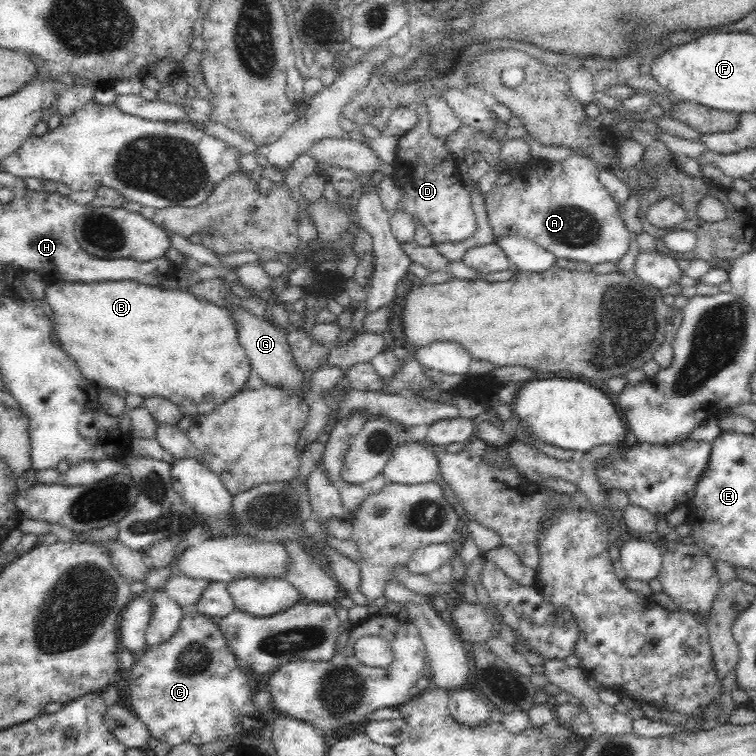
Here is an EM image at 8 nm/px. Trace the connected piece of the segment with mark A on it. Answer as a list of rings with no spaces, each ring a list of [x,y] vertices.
[[[576,155],[570,156],[566,160],[560,162],[543,161],[532,157],[523,165],[508,169],[508,172],[510,172],[513,176],[512,184],[507,187],[502,187],[498,191],[491,189],[484,198],[488,221],[490,221],[492,231],[494,231],[494,240],[502,235],[518,234],[524,238],[529,238],[538,246],[541,246],[544,250],[551,252],[555,258],[565,258],[566,260],[573,260],[574,262],[585,262],[590,266],[594,266],[594,264],[602,264],[602,262],[624,262],[624,256],[628,254],[630,231],[626,228],[626,226],[624,226],[618,211],[616,210],[616,201],[608,194],[608,191],[604,188],[604,186],[600,184],[599,178],[597,177],[599,168],[600,166],[596,164],[596,161],[591,160],[587,156]]]

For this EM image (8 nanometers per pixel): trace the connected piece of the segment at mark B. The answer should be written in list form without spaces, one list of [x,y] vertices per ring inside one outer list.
[[[135,280],[102,281],[102,282],[68,282],[58,281],[46,286],[43,301],[48,306],[48,320],[51,324],[51,336],[55,342],[70,357],[76,365],[79,374],[86,380],[95,383],[95,386],[124,390],[127,394],[139,394],[142,397],[158,395],[170,399],[179,408],[180,413],[192,417],[196,414],[209,413],[216,405],[222,404],[227,398],[238,393],[241,386],[248,381],[248,370],[251,368],[244,349],[237,341],[237,330],[232,324],[231,314],[224,306],[201,301],[188,290],[165,290],[160,287],[149,286]]]

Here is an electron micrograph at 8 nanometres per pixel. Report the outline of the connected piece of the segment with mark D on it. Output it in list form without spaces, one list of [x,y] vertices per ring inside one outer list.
[[[419,102],[415,107],[418,122],[399,138],[396,161],[389,169],[403,192],[399,207],[408,211],[414,220],[424,223],[433,244],[466,240],[480,226],[470,193],[463,187],[457,161],[448,151],[446,138],[436,138],[430,132],[425,103]]]

